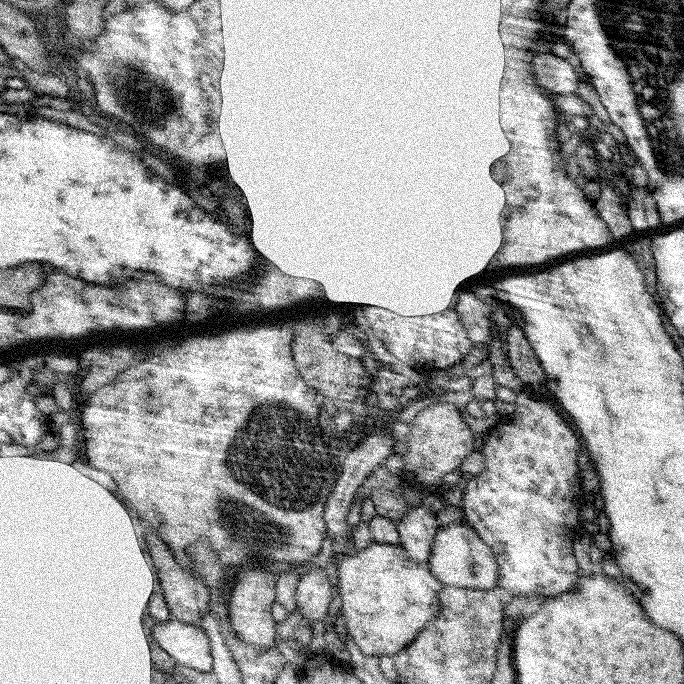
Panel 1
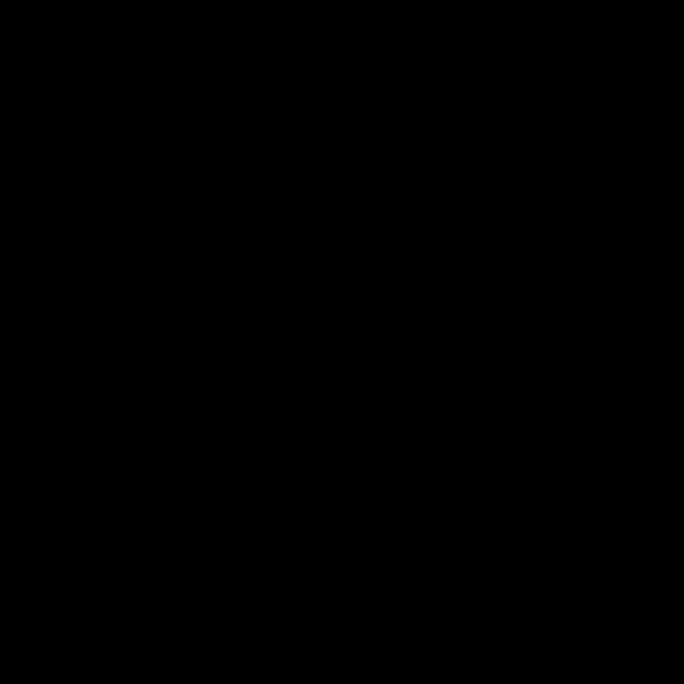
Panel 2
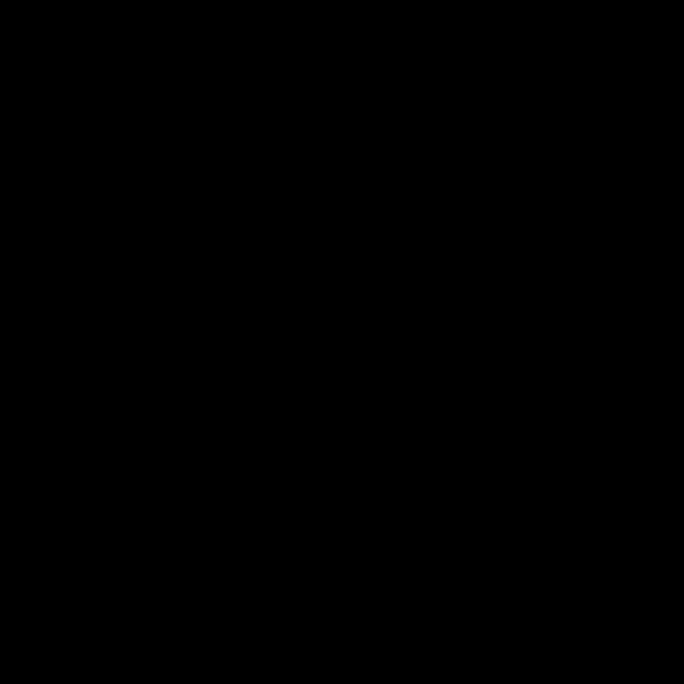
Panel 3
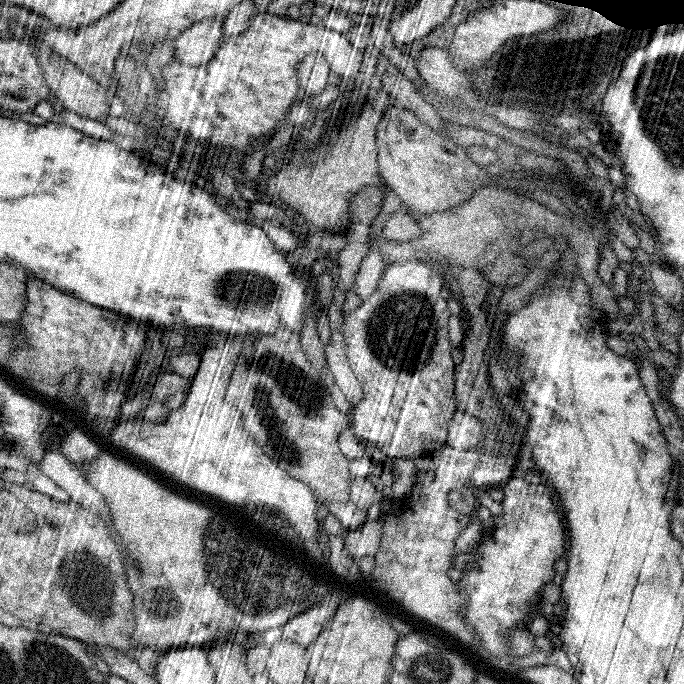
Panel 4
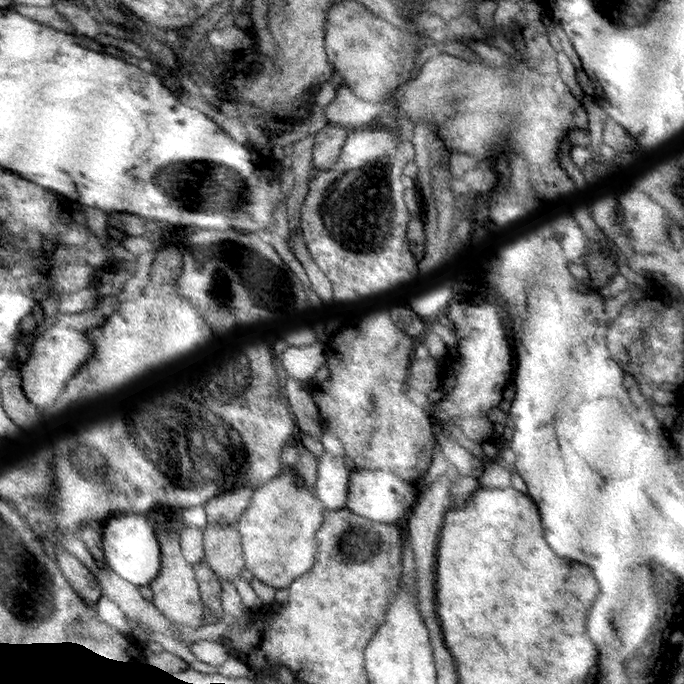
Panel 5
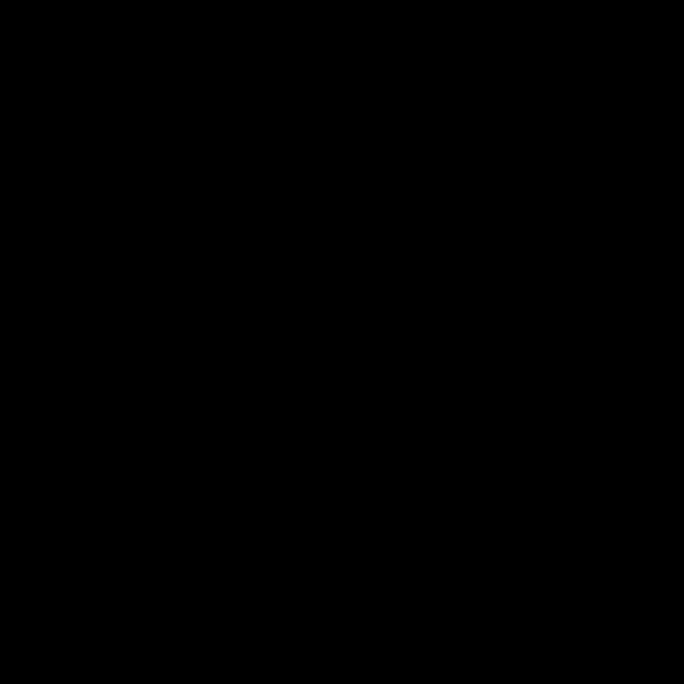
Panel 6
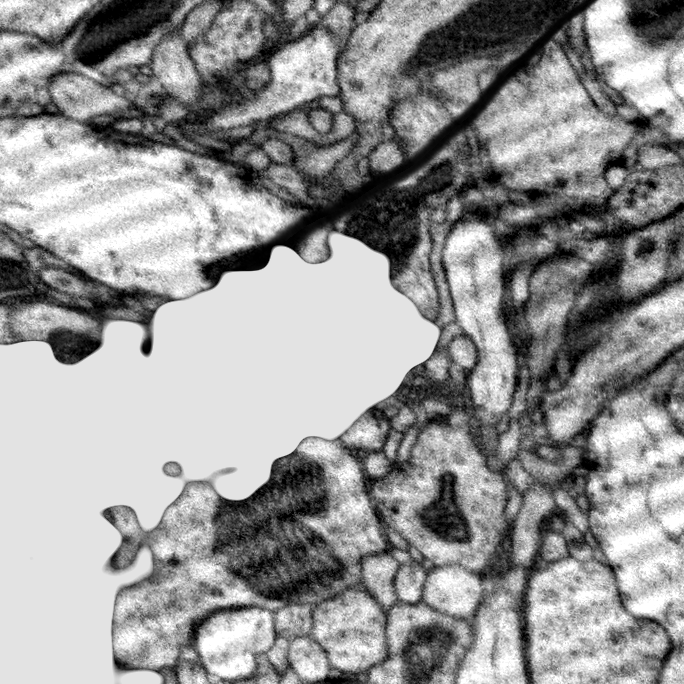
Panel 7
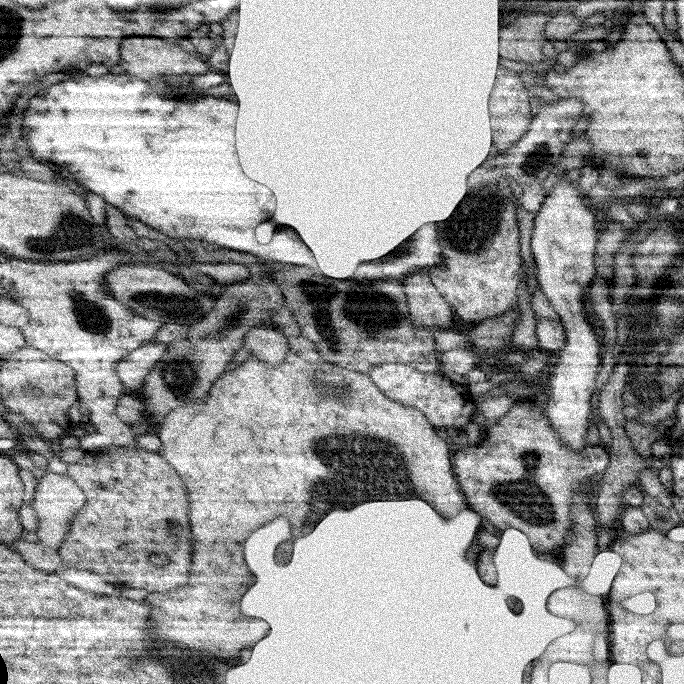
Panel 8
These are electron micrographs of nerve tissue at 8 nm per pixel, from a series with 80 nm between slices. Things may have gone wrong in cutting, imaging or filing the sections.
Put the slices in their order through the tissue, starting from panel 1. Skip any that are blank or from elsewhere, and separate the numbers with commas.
1, 4, 5, 7, 8

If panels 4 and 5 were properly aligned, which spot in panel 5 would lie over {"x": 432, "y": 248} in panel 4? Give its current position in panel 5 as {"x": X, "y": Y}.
{"x": 381, "y": 125}

